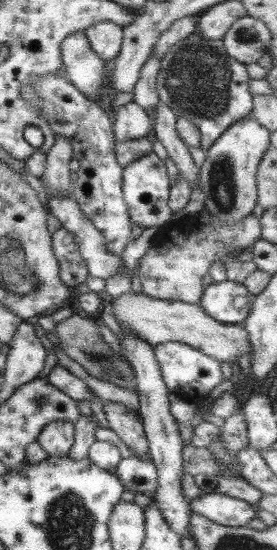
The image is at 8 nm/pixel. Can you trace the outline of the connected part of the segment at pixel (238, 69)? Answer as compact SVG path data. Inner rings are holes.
M199 31L193 32L187 39L181 39L173 44L167 51L167 55L161 59L159 72L156 78L156 92L162 104L171 108L178 116L193 121L199 128L200 148L206 152L209 146L223 135L223 131L241 121L252 117L253 95L249 91L249 80L251 79L246 71L247 64L233 59L226 51L222 40L213 41L203 37Z

